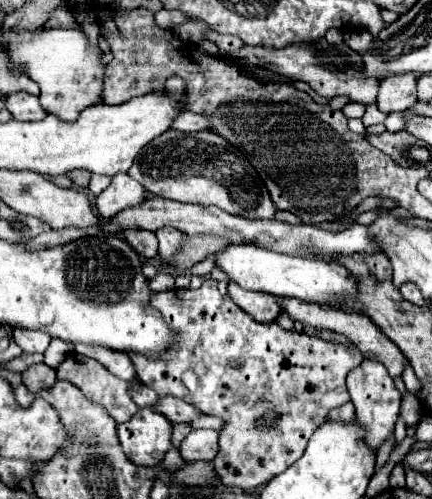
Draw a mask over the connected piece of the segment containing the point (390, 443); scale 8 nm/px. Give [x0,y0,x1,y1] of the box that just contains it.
[375,434,395,471]

